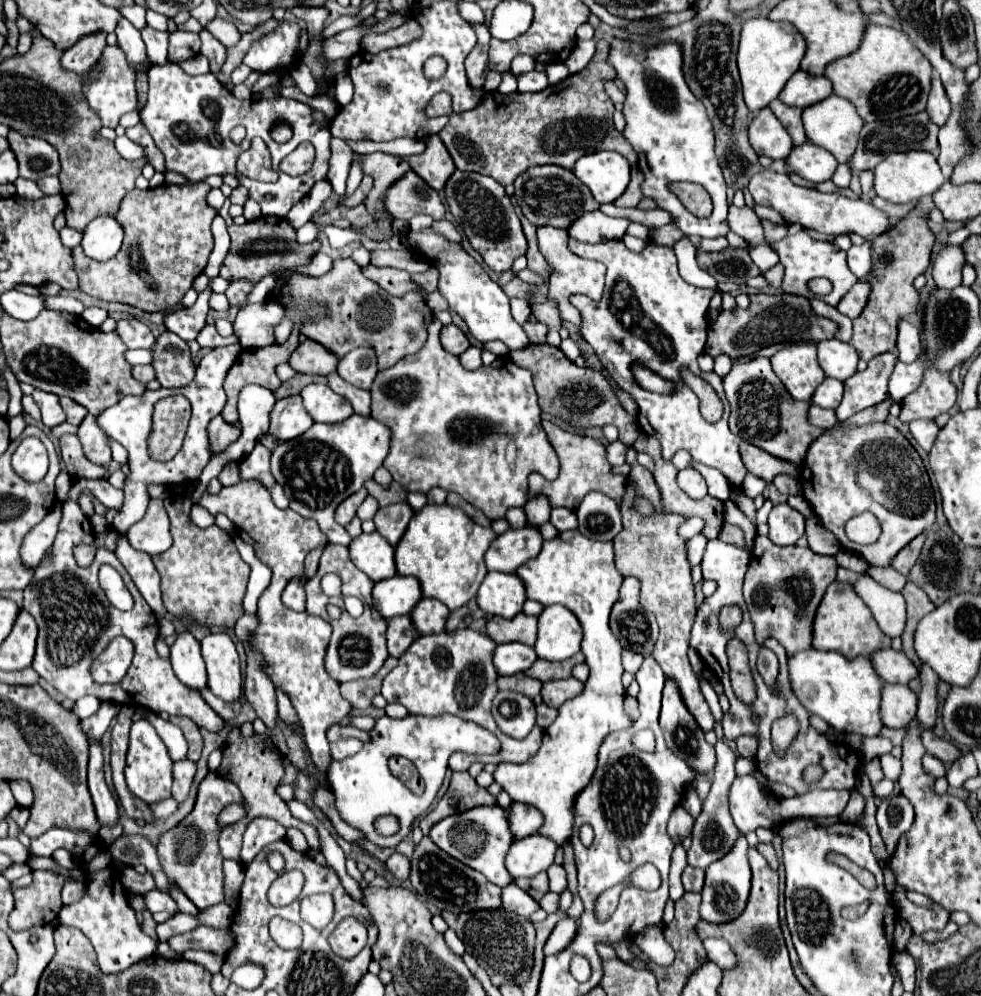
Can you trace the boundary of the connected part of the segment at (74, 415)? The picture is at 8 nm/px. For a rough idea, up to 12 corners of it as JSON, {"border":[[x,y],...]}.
{"border":[[68,396],[60,398],[68,422],[78,426],[88,414]]}

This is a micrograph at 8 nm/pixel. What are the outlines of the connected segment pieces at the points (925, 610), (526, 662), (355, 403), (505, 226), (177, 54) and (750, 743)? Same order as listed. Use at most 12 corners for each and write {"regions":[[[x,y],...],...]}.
{"regions":[[[908,580],[906,598],[906,628],[902,652],[919,672],[921,662],[912,636],[916,624],[934,610],[930,598]],[[500,644],[492,654],[500,676],[524,672],[536,660],[534,648]],[[336,372],[328,386],[352,404],[354,414],[370,416],[370,392],[340,380]],[[454,170],[444,186],[452,216],[496,272],[526,254],[504,188]],[[172,32],[168,60],[184,62],[200,52],[200,36]],[[758,736],[736,740],[740,756],[756,756]]]}

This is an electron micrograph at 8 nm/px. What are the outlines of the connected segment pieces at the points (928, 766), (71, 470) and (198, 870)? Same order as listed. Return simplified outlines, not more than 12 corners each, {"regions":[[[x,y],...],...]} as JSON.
{"regions":[[[924,754],[922,768],[934,780],[946,774],[940,760]],[[76,434],[62,436],[62,460],[72,480],[104,478],[106,468],[86,460]],[[210,772],[194,810],[156,844],[198,910],[224,902],[218,816],[244,804]]]}

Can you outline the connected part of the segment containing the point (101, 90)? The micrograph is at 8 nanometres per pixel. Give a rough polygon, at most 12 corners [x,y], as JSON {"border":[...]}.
{"border":[[104,48],[102,72],[84,88],[102,124],[136,108],[124,52]]}

